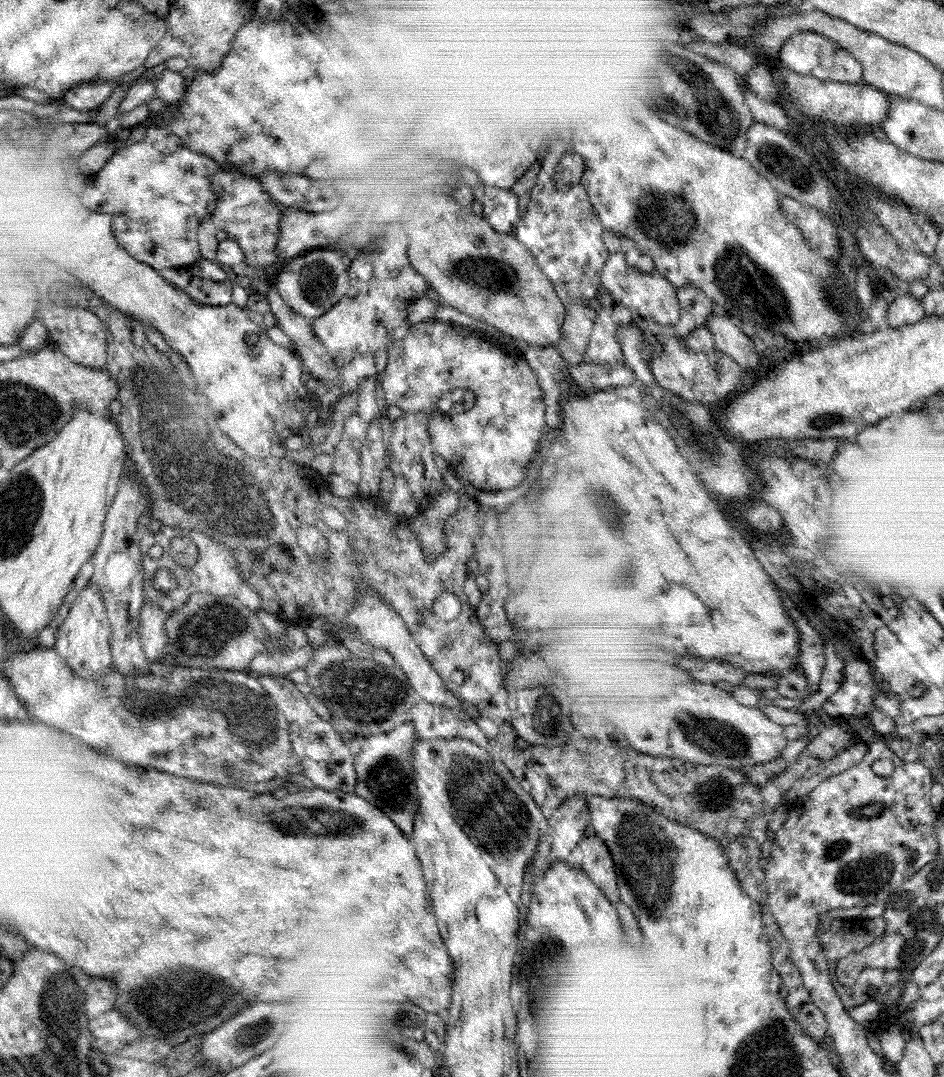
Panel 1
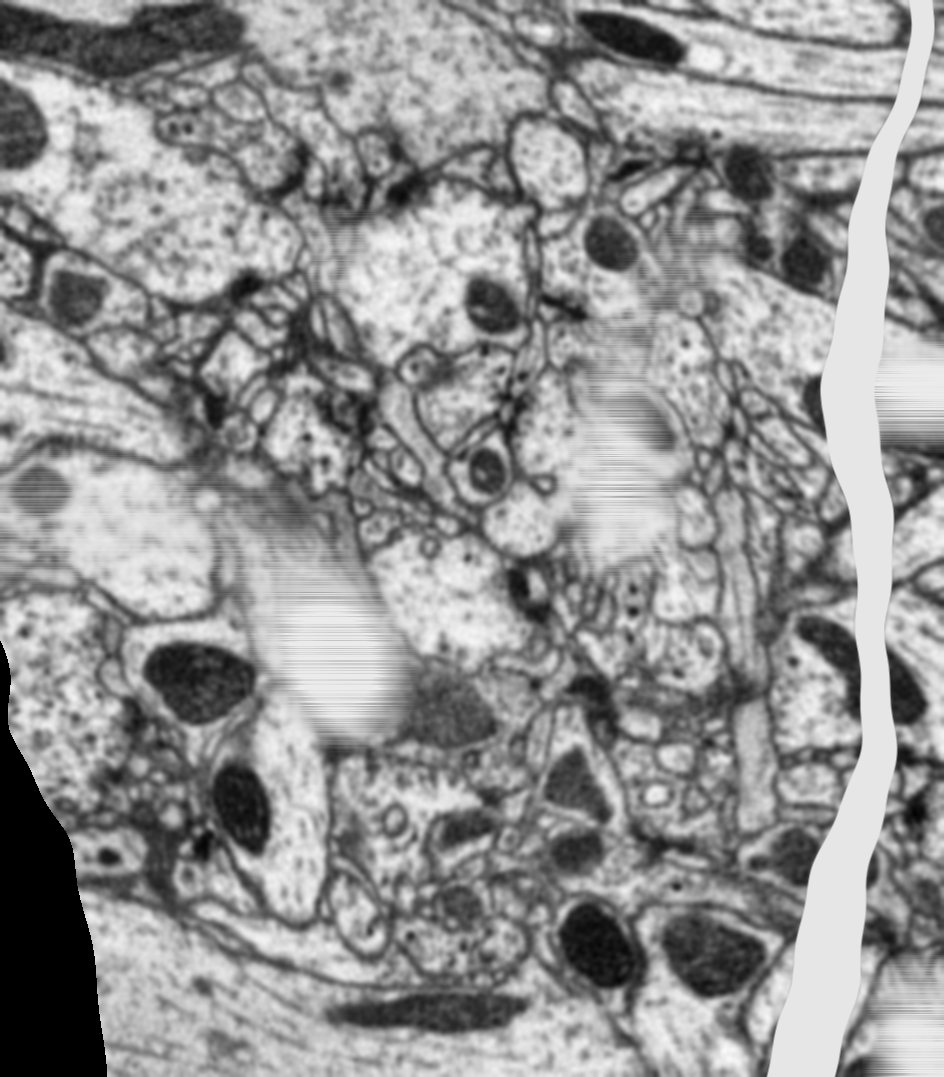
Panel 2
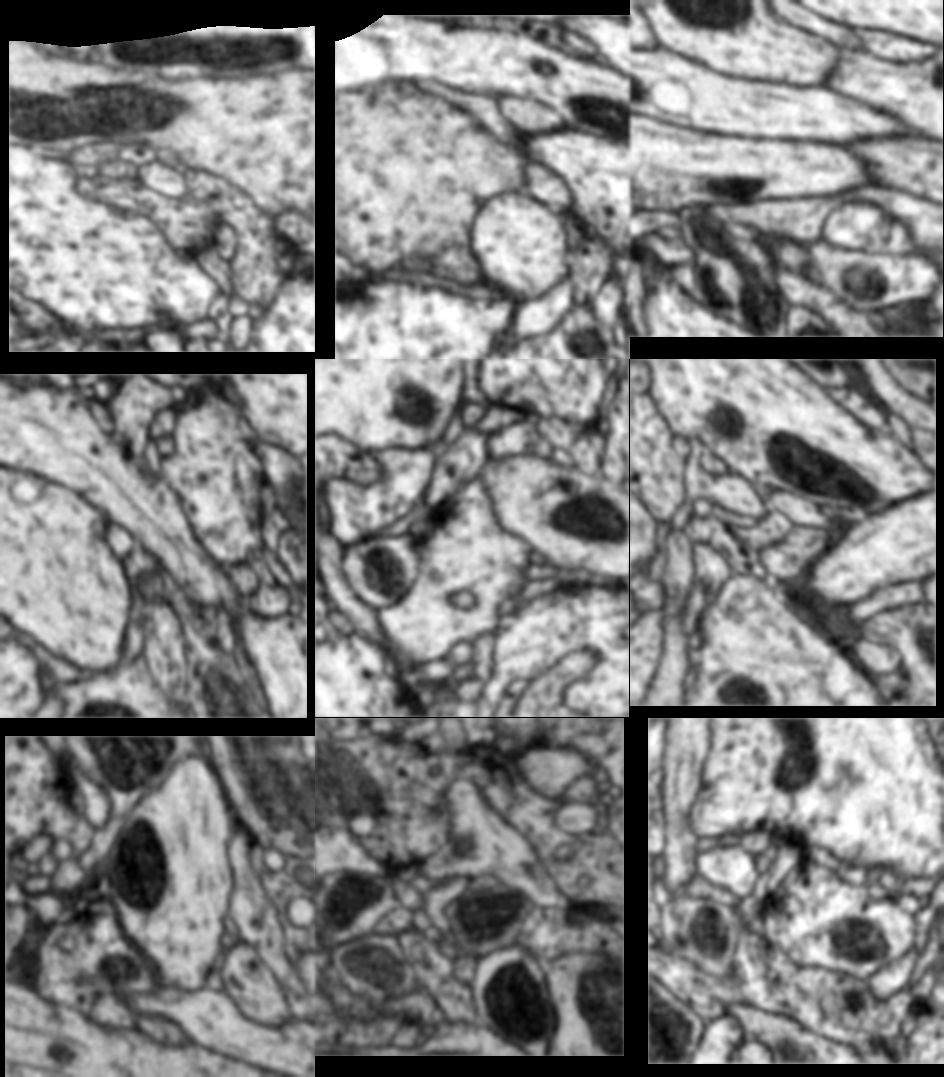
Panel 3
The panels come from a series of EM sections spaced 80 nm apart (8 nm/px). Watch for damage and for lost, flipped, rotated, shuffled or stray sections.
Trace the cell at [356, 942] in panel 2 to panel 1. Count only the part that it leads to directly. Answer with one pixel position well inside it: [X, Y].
[83, 639]

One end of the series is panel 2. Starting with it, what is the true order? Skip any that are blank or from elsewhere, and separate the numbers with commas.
2, 3, 1

